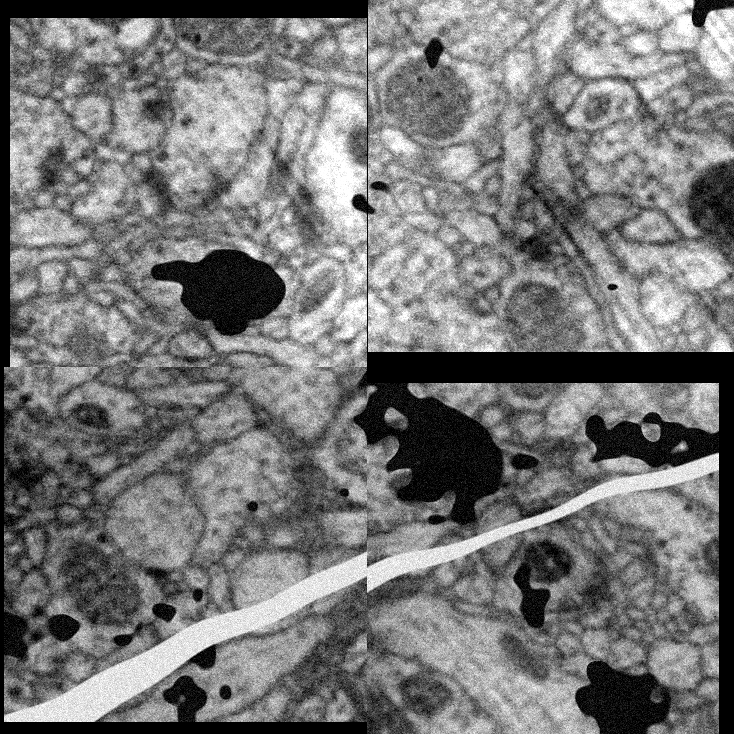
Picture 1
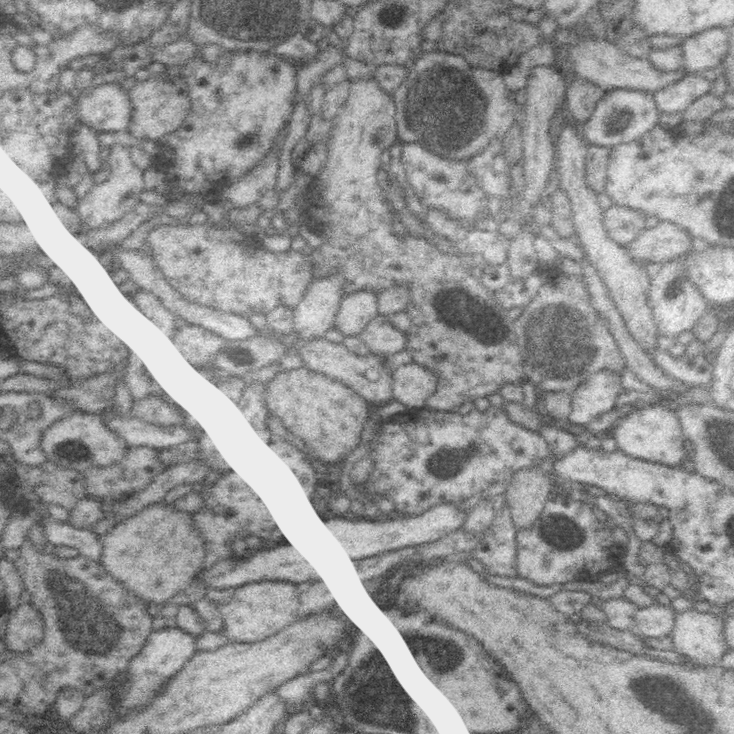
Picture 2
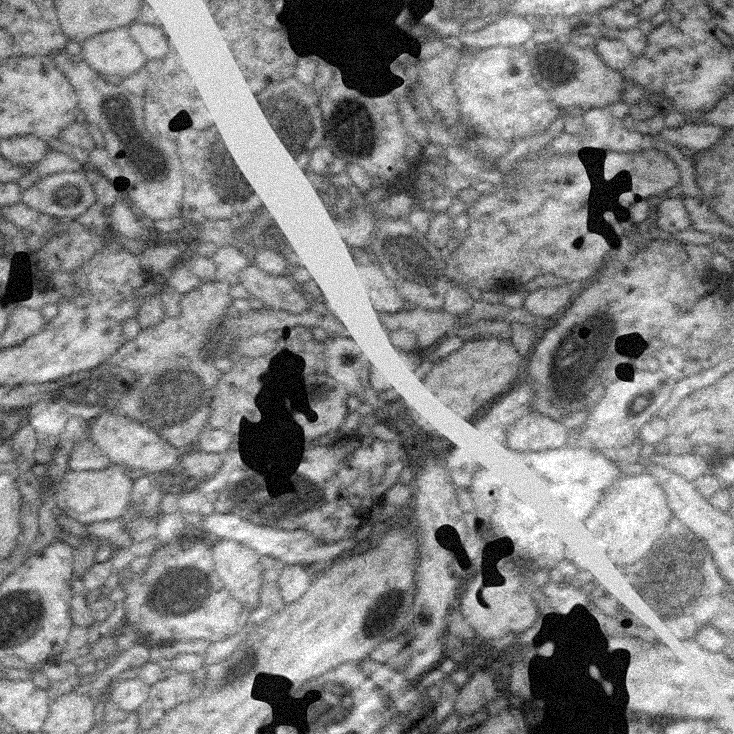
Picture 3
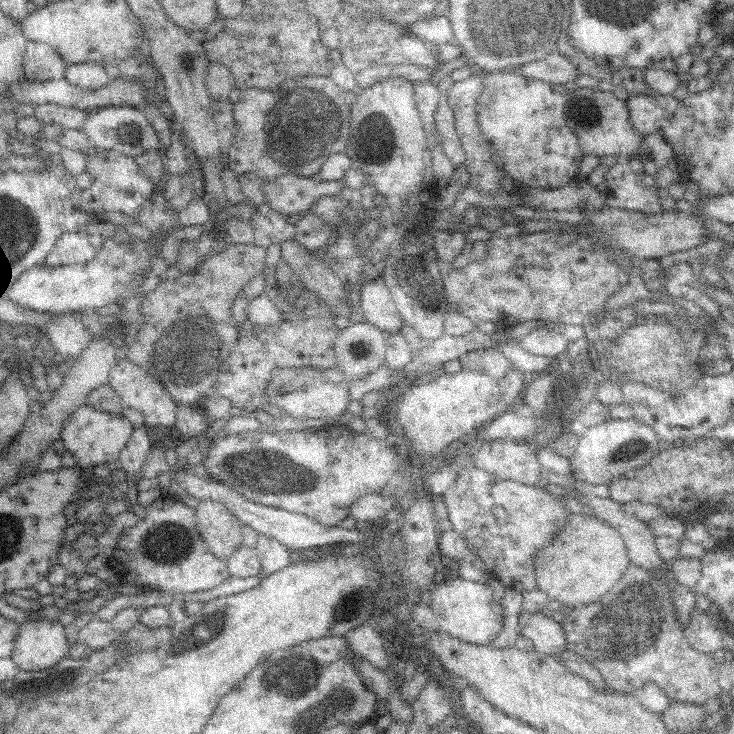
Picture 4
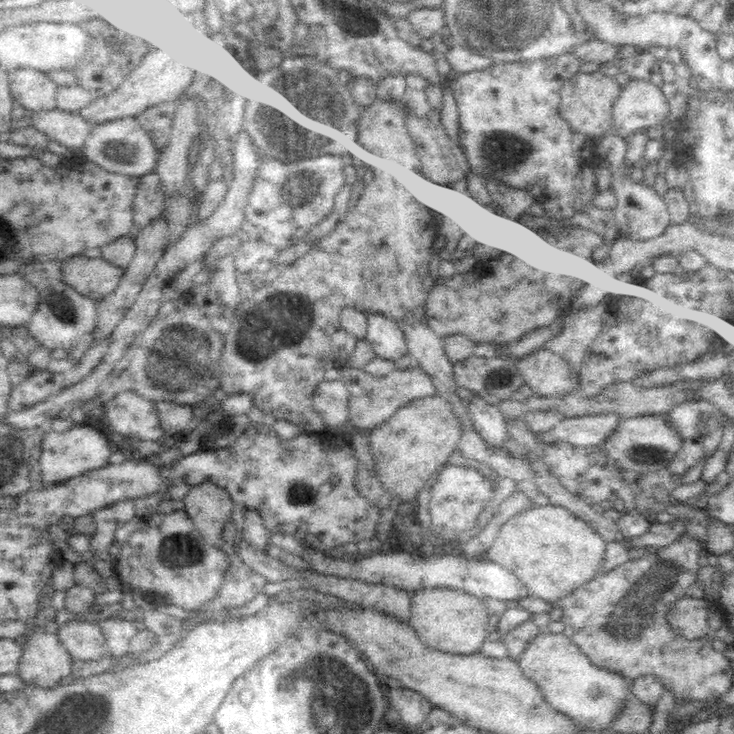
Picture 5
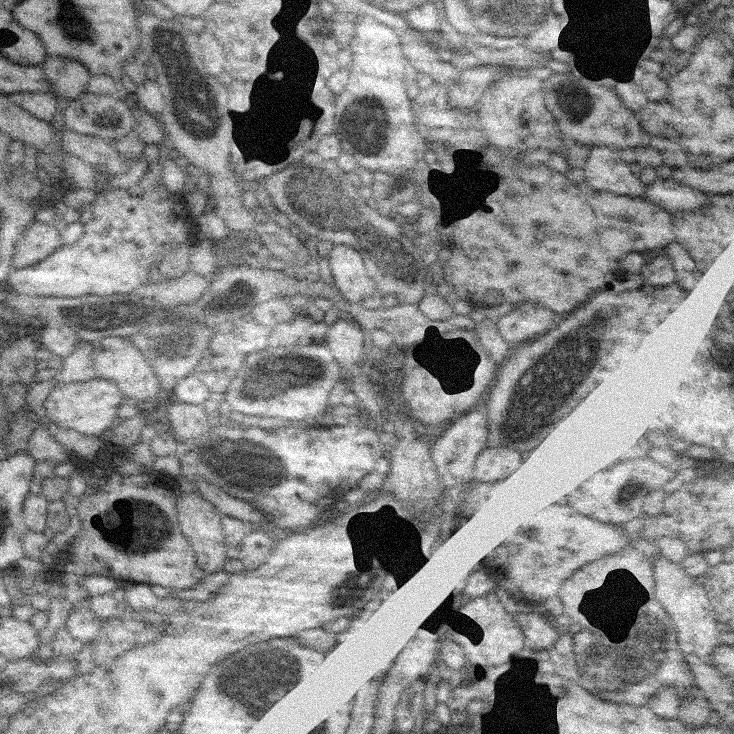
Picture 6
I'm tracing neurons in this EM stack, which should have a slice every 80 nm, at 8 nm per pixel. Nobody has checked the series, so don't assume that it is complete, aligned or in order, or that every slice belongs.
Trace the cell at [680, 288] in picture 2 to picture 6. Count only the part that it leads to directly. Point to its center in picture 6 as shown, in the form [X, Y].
[57, 336]

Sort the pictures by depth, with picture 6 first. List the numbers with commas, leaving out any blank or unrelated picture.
6, 3, 4, 1, 2, 5

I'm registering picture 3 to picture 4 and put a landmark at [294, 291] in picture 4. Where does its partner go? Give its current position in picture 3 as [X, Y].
[268, 316]

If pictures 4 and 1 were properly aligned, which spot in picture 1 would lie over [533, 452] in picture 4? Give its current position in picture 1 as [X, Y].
[195, 421]

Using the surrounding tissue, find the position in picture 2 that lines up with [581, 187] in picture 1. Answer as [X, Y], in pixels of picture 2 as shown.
[601, 201]

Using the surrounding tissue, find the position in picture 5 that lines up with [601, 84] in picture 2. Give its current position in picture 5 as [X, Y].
[139, 116]

